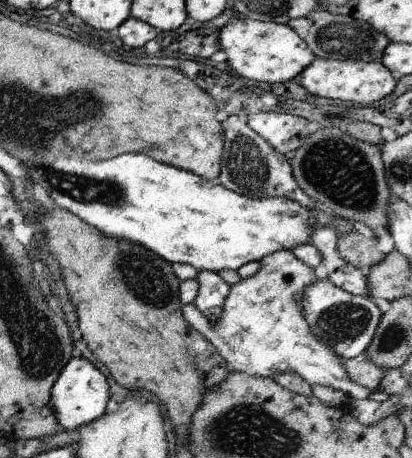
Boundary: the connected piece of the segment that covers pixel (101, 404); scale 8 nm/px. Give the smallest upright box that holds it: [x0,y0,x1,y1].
[50,355,108,432]

